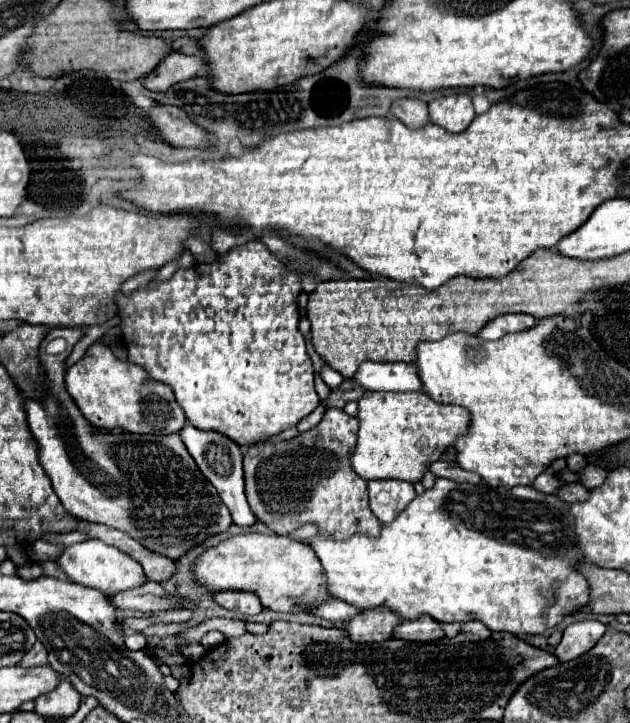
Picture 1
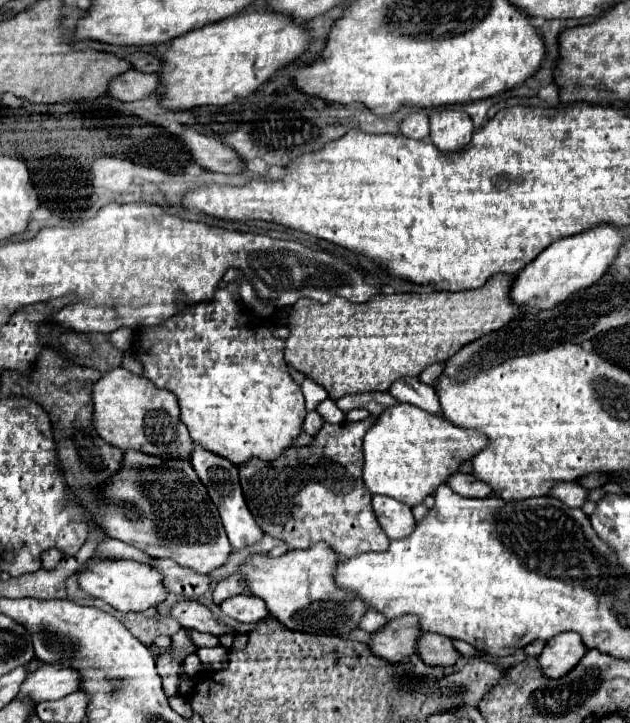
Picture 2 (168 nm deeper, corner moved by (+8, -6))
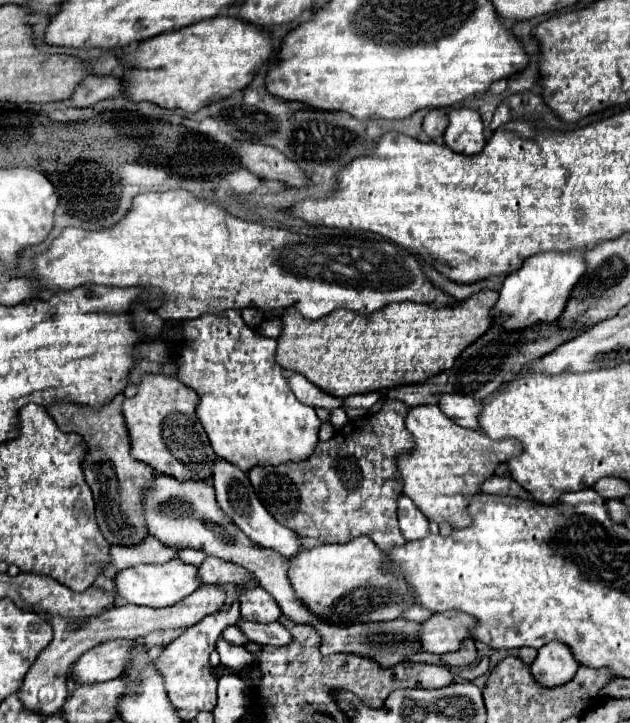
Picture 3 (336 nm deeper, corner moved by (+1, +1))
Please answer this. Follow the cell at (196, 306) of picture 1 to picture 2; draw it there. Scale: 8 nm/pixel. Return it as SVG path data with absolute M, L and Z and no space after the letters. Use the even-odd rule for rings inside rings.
M239 269L239 277L227 283L225 289L217 289L213 299L181 307L173 317L155 327L141 327L135 343L135 355L143 365L143 375L155 383L155 387L177 395L181 421L187 425L191 439L235 465L251 457L271 461L281 455L301 433L307 415L301 385L289 375L289 365L283 357L285 339L273 335L273 325L257 325L251 317L243 317L243 309L237 301L243 279L247 277Z

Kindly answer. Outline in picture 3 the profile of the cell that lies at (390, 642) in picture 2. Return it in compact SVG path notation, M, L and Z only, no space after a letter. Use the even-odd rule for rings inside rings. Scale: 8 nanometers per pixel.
M456 610L434 614L430 620L422 624L422 646L432 654L456 652L466 638L472 638L472 616Z

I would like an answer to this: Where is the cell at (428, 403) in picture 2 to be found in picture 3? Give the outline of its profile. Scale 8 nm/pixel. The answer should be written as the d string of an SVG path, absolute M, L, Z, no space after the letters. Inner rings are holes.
M446 394L440 398L440 410L448 414L456 424L464 428L476 428L476 416L480 416L480 402L472 396L460 396L460 394Z

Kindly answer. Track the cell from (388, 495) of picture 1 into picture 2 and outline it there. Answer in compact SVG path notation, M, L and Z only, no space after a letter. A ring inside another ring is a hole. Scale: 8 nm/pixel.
M373 495L373 511L377 515L377 521L381 529L387 533L389 539L399 539L405 537L413 531L415 517L407 505L403 505L397 499L383 497L383 495Z

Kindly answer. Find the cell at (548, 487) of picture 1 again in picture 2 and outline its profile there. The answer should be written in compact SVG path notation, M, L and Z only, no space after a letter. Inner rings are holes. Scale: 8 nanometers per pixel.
M571 481L571 483L555 483L549 491L549 497L555 497L563 503L567 503L569 507L581 507L585 503L587 497L587 489L583 489L579 483Z

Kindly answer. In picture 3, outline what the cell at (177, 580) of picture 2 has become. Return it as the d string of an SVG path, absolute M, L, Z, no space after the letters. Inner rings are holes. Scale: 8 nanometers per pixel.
M206 558L206 562L198 568L202 584L246 584L254 582L256 578L242 566L218 560L218 558Z

